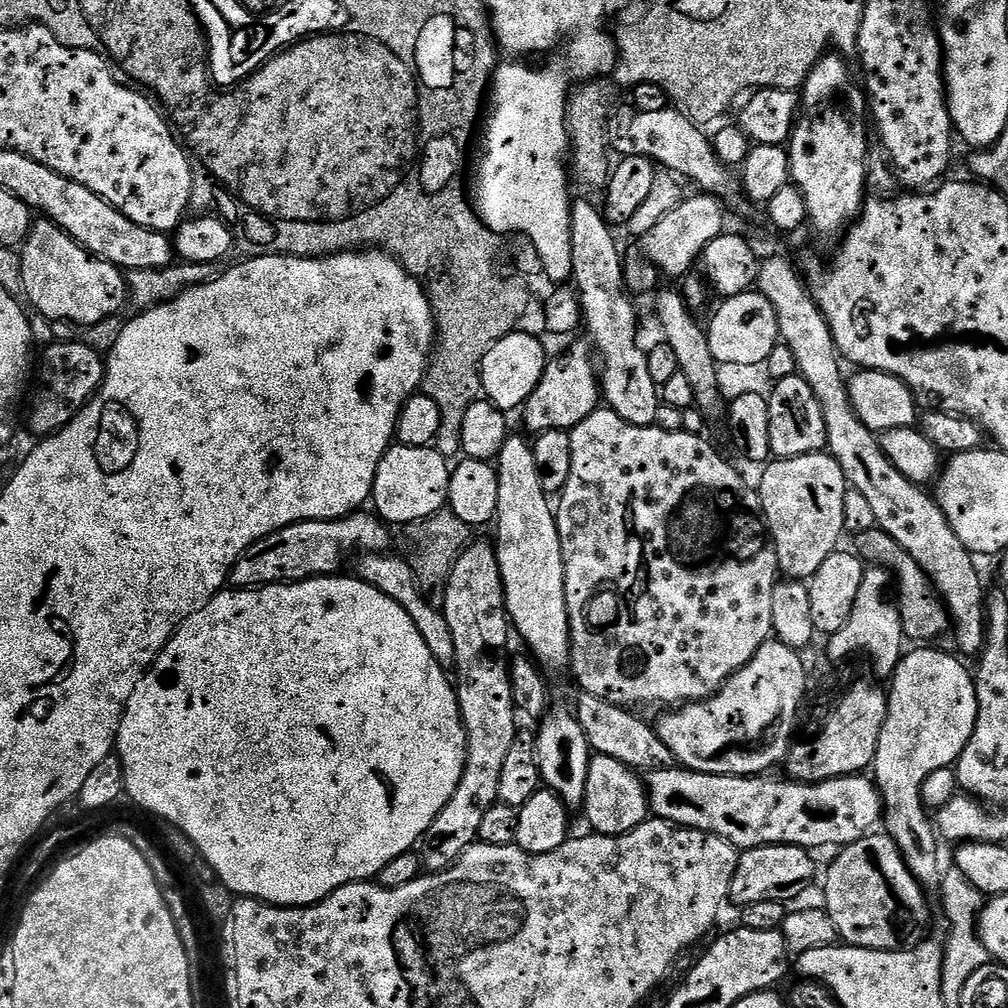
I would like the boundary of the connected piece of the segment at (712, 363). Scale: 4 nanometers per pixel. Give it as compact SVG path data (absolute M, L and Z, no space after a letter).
M683 291L664 292L656 300L656 316L660 319L661 330L664 331L663 343L668 344L670 350L674 350L674 355L678 357L679 371L686 374L686 379L690 381L690 386L694 390L695 407L699 408L705 417L723 417L726 412L726 396L724 400L723 394L720 393L721 369L710 350L705 325L700 325L692 315L693 309L685 300Z

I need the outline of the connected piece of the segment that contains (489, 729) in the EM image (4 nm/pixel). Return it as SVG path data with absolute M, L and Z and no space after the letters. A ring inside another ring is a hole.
M484 540L469 543L459 558L454 562L454 570L444 588L442 597L442 611L446 618L446 626L450 626L450 635L454 637L454 687L460 717L466 730L468 739L468 753L466 766L462 778L458 782L458 790L442 806L438 818L434 818L432 825L425 830L422 843L418 848L421 865L428 872L441 872L448 868L470 845L477 843L478 826L482 826L482 817L486 810L494 806L500 798L498 794L498 781L502 779L502 765L510 754L510 746L514 743L518 731L516 716L518 709L514 702L512 683L510 682L510 651L508 652L508 632L510 636L510 621L508 609L504 606L504 579L498 566L495 547Z

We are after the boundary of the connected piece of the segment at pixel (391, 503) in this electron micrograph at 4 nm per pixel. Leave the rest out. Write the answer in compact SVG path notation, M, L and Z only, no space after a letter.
M393 443L382 462L378 462L378 474L370 497L371 503L376 503L375 515L389 525L407 526L435 512L443 512L448 502L451 477L449 457L443 456L435 446L419 448Z

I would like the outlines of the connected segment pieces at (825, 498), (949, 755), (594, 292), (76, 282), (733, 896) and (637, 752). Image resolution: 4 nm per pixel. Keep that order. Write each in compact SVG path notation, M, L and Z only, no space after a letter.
M827 451L789 460L776 458L764 470L758 491L764 523L776 548L781 573L789 580L807 582L818 566L841 547L840 536L845 535L844 499L850 487L848 479L842 474L842 466L838 466Z
M936 646L913 648L913 652L911 649L900 657L900 664L890 677L892 688L887 689L888 713L878 738L874 783L880 792L882 824L887 835L898 846L921 888L936 890L942 875L941 841L933 817L922 802L922 782L934 770L953 767L959 760L966 742L970 742L970 734L974 734L978 702L973 673L959 655L939 652Z
M580 199L573 203L572 253L574 254L574 270L572 271L572 280L578 289L583 323L586 328L588 324L588 332L592 335L593 341L591 340L591 343L595 345L598 352L598 347L600 347L600 352L604 355L604 364L602 360L603 403L613 412L616 412L618 418L622 418L634 426L651 428L655 425L658 410L662 407L660 390L654 382L654 378L650 378L647 351L636 345L636 308L632 305L631 298L633 299L633 297L625 291L624 260L622 259L622 252L620 256L620 248L616 245L616 240L612 237L611 231L613 232L613 229L604 219L604 213L597 205L595 208L590 201Z
M40 218L33 223L32 232L28 236L27 240L24 241L22 245L22 251L19 253L21 258L21 268L22 268L22 282L23 282L23 295L28 296L27 303L37 308L42 315L45 316L48 322L53 322L55 320L67 320L69 325L76 326L93 326L95 324L100 324L104 319L108 318L110 315L119 313L121 309L125 307L126 301L128 299L128 281L126 279L125 273L121 269L117 268L115 264L106 262L105 260L99 260L96 256L91 256L85 248L82 247L78 242L74 242L74 238L70 238L66 233L61 230L54 221L47 218Z
M767 844L761 848L750 848L739 853L734 870L734 878L730 882L728 900L737 906L754 902L789 902L804 892L804 887L816 876L816 864L812 861L813 853L807 848L799 848L796 844Z
M588 692L579 693L577 697L578 700L576 705L574 705L576 719L586 732L588 744L591 745L597 755L617 758L618 761L622 762L628 768L633 768L644 774L653 772L654 770L673 768L677 765L673 752L658 738L653 725L651 723L646 724L642 719L632 714L631 712L633 711L631 709L623 705L606 702L605 699L597 698Z

